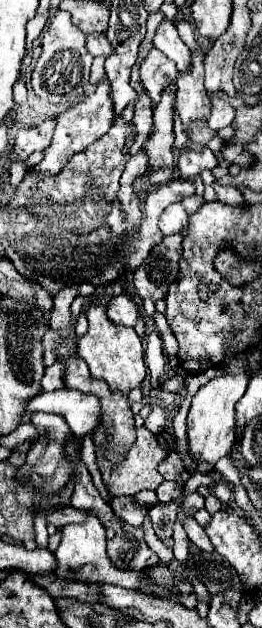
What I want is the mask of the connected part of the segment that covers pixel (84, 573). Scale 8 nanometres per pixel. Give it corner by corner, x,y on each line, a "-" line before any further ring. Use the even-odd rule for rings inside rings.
87,514
87,522
83,524
67,524
61,528
61,544
55,550
55,558
57,558
57,576
69,578
71,574
75,574
77,578
85,580
85,582
95,582
95,584
115,584
121,588
133,588
139,590
143,586
147,586
151,580
147,574
143,572
125,572
121,568
117,568
105,550
105,528
103,524
97,520
95,514
-
97,566
97,568
91,568

